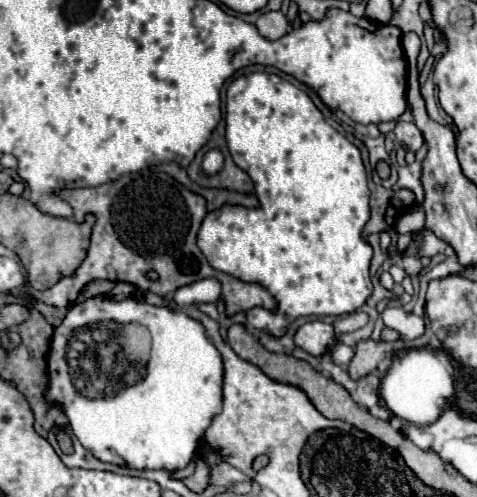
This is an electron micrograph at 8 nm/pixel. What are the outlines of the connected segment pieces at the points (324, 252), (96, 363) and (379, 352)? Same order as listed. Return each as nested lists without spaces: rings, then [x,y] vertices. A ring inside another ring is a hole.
[[[252,72],[252,74],[244,74],[238,76],[230,86],[228,86],[228,96],[226,96],[226,142],[228,142],[228,150],[232,154],[232,160],[236,162],[238,168],[242,168],[246,174],[250,174],[254,188],[256,188],[256,196],[260,198],[260,208],[240,208],[240,206],[222,206],[220,210],[210,212],[198,232],[198,248],[202,250],[202,254],[206,256],[208,264],[220,272],[226,272],[242,282],[254,282],[260,284],[262,288],[266,288],[274,300],[276,300],[276,310],[266,310],[266,308],[255,307],[246,312],[246,320],[248,326],[254,330],[266,330],[266,334],[274,336],[274,338],[282,338],[290,326],[292,320],[300,318],[300,316],[344,316],[344,314],[352,314],[356,312],[366,298],[372,294],[372,282],[370,282],[370,260],[372,260],[372,248],[368,242],[362,240],[362,228],[370,219],[369,198],[370,190],[368,188],[368,178],[366,178],[366,170],[360,158],[360,150],[346,138],[342,136],[338,130],[334,130],[322,116],[322,112],[314,106],[314,102],[308,98],[306,92],[302,92],[300,88],[296,88],[294,84],[282,80],[276,74],[266,74],[266,72]]]
[[[98,296],[74,304],[68,310],[64,322],[54,330],[50,356],[48,356],[48,378],[50,378],[48,400],[64,406],[64,412],[68,416],[70,428],[74,430],[76,438],[98,460],[136,468],[136,470],[174,472],[188,466],[200,436],[208,428],[208,422],[212,422],[212,414],[220,410],[220,382],[224,380],[224,368],[220,362],[220,352],[208,342],[208,338],[204,338],[204,328],[200,326],[200,322],[188,318],[185,311],[150,306],[134,298],[112,302],[110,298]]]
[[[362,340],[356,346],[356,354],[348,366],[348,374],[352,380],[360,380],[366,374],[374,372],[378,368],[378,362],[384,360],[384,348],[380,342],[374,340]]]

